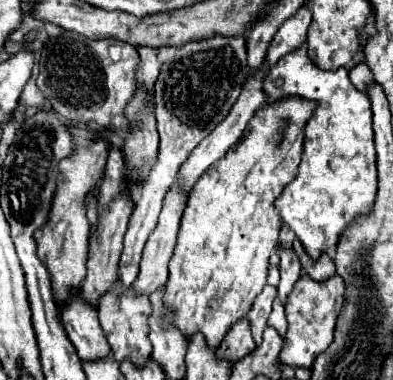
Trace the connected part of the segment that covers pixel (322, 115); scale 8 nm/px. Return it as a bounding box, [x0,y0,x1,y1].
[264,41,376,257]

